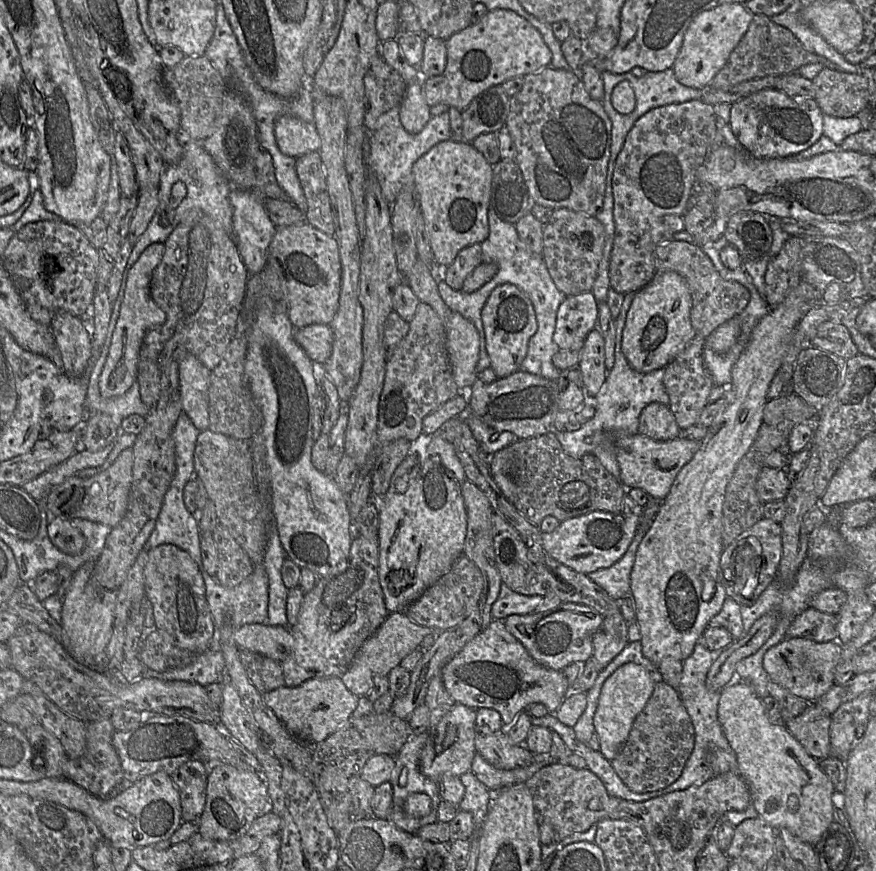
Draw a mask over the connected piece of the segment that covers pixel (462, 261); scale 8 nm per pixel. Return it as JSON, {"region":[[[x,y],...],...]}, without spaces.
{"region":[[[481,244],[461,249],[453,262],[445,268],[445,282],[454,290],[462,290],[466,277],[482,263]]]}

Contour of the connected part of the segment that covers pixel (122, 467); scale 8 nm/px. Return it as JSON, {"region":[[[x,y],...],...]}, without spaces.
{"region":[[[133,447],[123,450],[114,463],[105,471],[90,478],[72,476],[56,486],[48,495],[46,502],[49,511],[64,519],[88,519],[94,522],[117,526],[126,514],[129,493],[133,481]]]}

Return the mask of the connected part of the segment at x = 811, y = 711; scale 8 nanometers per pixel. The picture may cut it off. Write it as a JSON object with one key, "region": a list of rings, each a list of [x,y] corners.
{"region":[[[810,702],[803,713],[784,724],[813,758],[831,756],[831,715],[816,702]]]}

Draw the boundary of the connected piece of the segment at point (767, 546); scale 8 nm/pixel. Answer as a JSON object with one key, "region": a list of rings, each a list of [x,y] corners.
{"region":[[[762,518],[751,528],[741,533],[732,542],[737,543],[738,549],[749,537],[756,538],[762,548],[762,564],[759,572],[758,585],[752,595],[752,599],[757,599],[777,578],[782,556],[781,524]]]}

